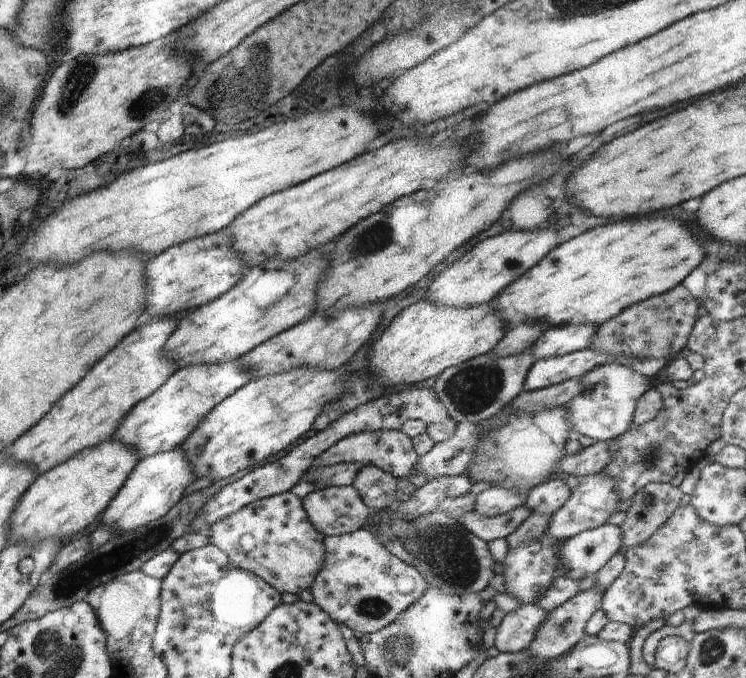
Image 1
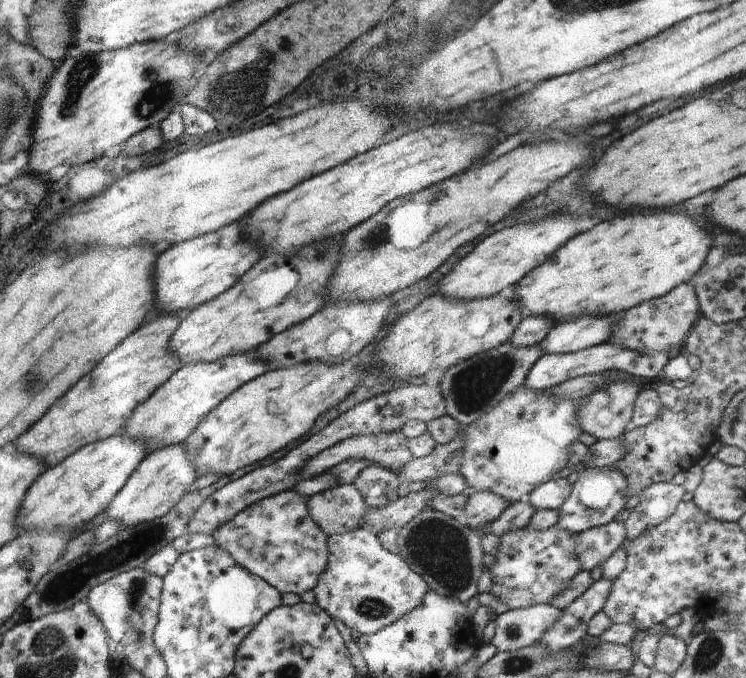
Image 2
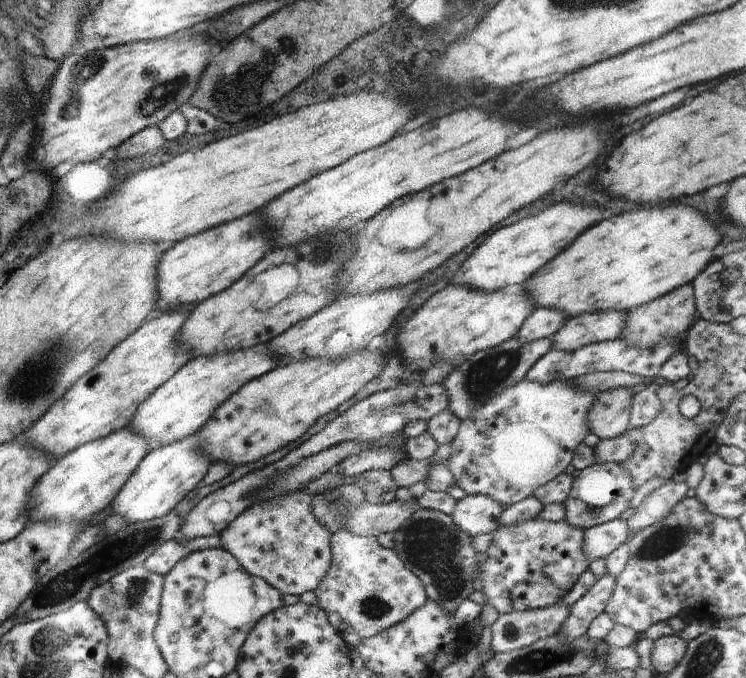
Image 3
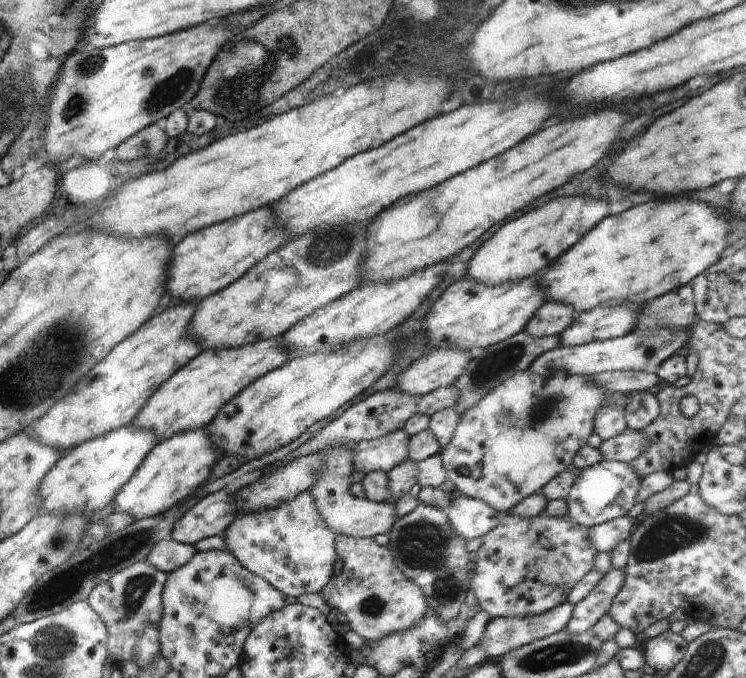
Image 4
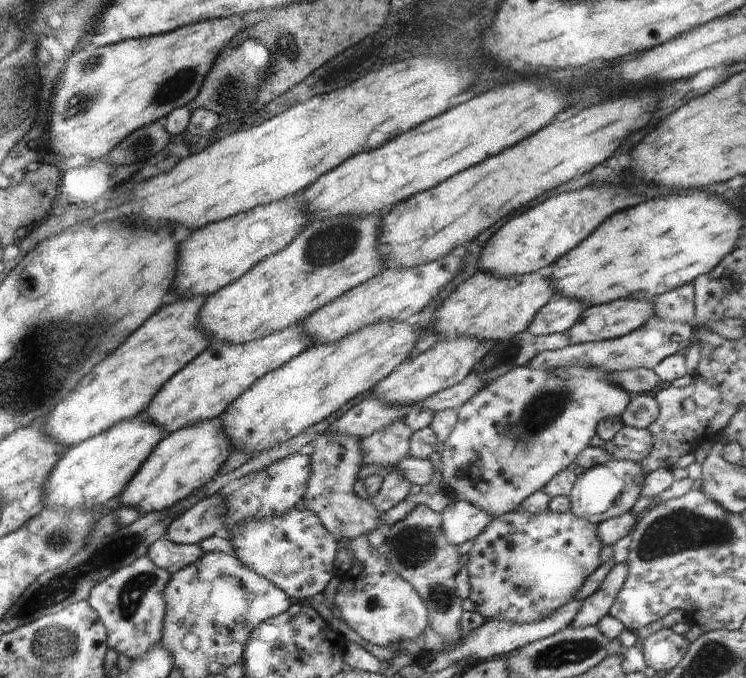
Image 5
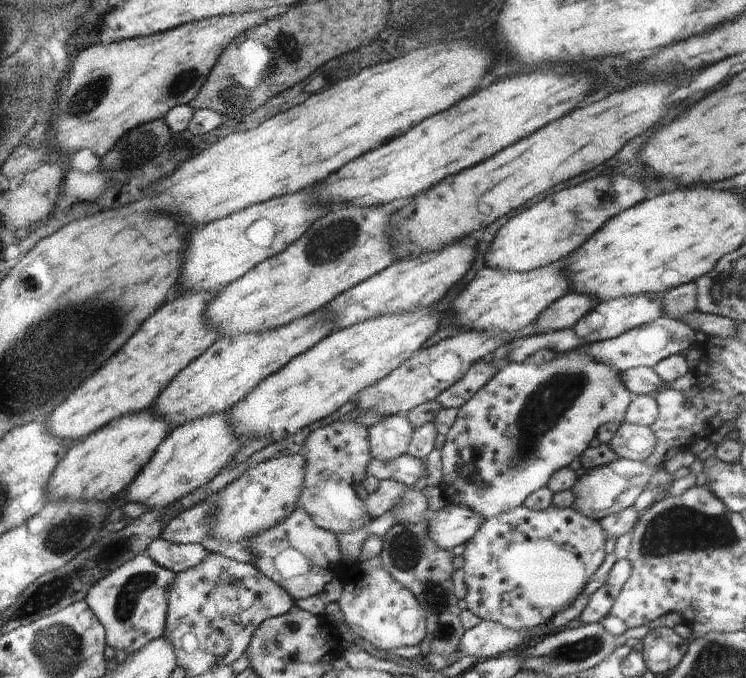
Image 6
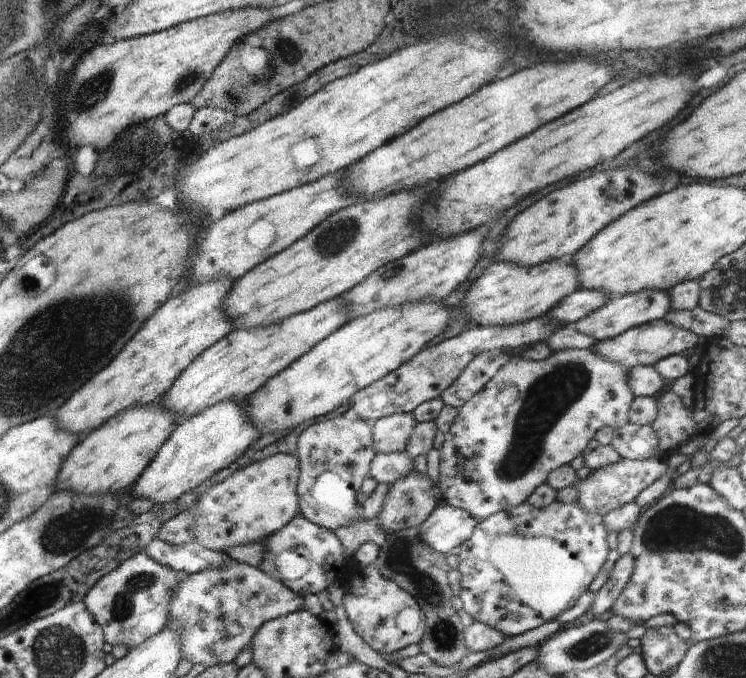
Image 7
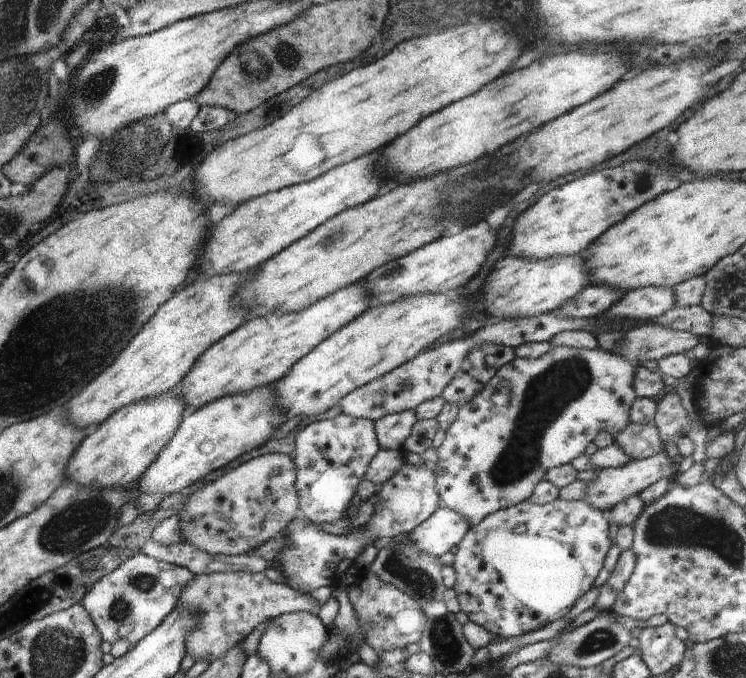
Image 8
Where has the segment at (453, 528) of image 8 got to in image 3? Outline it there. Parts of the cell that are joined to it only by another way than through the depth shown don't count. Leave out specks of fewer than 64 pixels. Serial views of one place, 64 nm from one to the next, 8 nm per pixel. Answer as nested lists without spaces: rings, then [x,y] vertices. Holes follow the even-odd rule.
[[[468,495],[456,501],[456,508],[451,514],[454,524],[470,537],[490,534],[498,528],[498,520],[505,508],[488,496]]]

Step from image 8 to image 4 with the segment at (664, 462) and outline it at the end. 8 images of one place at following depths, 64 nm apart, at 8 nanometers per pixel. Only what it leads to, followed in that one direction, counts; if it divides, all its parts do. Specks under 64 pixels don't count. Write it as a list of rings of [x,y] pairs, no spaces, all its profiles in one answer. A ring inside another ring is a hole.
[[[603,460],[588,468],[583,468],[582,472],[576,476],[568,495],[567,515],[574,522],[588,528],[614,520],[616,517],[624,517],[635,504],[634,500],[640,490],[640,483],[638,474],[634,472],[634,468],[628,466],[628,463]]]

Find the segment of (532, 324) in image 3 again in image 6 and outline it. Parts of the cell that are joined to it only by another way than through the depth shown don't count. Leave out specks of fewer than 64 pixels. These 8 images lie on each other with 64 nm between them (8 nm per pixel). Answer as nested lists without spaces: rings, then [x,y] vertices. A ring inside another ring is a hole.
[[[570,290],[537,317],[535,334],[572,329],[598,302],[592,295]]]

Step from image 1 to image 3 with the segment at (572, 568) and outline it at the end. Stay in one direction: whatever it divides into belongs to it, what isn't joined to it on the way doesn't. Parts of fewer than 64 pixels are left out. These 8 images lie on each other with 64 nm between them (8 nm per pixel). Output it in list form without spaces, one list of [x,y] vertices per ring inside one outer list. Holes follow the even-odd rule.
[[[614,519],[610,522],[590,527],[583,531],[582,552],[591,563],[598,558],[606,558],[621,544],[627,542],[630,530],[625,520]]]

